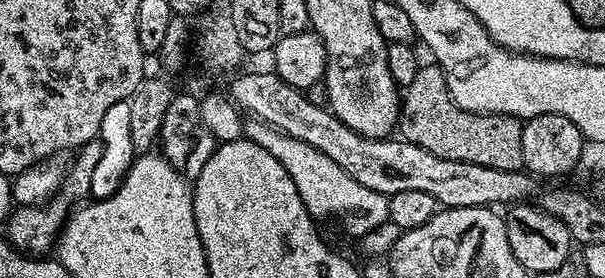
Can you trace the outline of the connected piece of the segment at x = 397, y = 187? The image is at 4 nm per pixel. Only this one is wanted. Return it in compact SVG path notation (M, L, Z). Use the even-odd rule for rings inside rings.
M266 70L232 79L229 99L240 111L250 113L257 121L265 122L281 134L304 140L304 144L312 144L312 148L324 152L332 164L340 164L340 168L344 168L344 172L348 172L356 184L372 188L372 192L387 196L396 192L428 192L428 196L432 196L442 208L506 208L511 204L525 203L533 199L530 197L534 193L539 193L539 179L525 169L484 168L484 164L444 160L405 140L394 142L393 137L369 138L358 134L341 122L321 101L313 102L309 93L284 84L278 74Z

